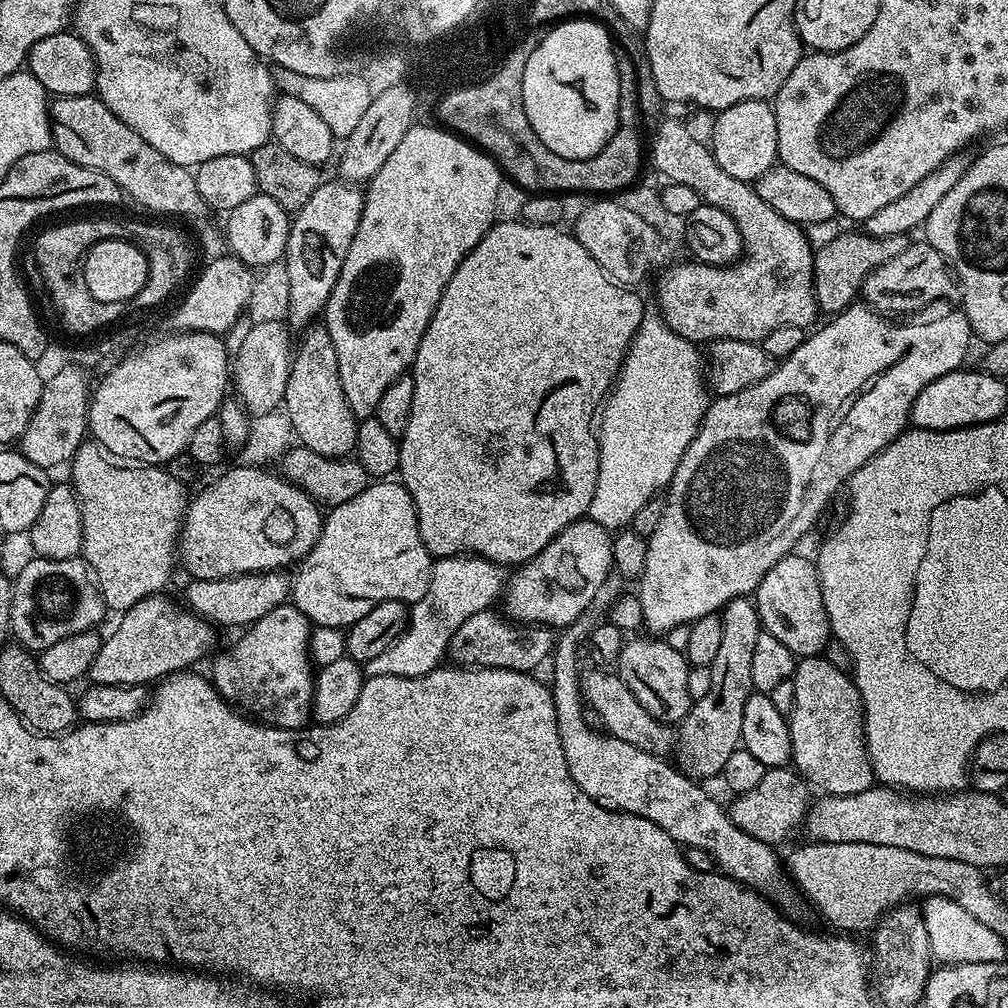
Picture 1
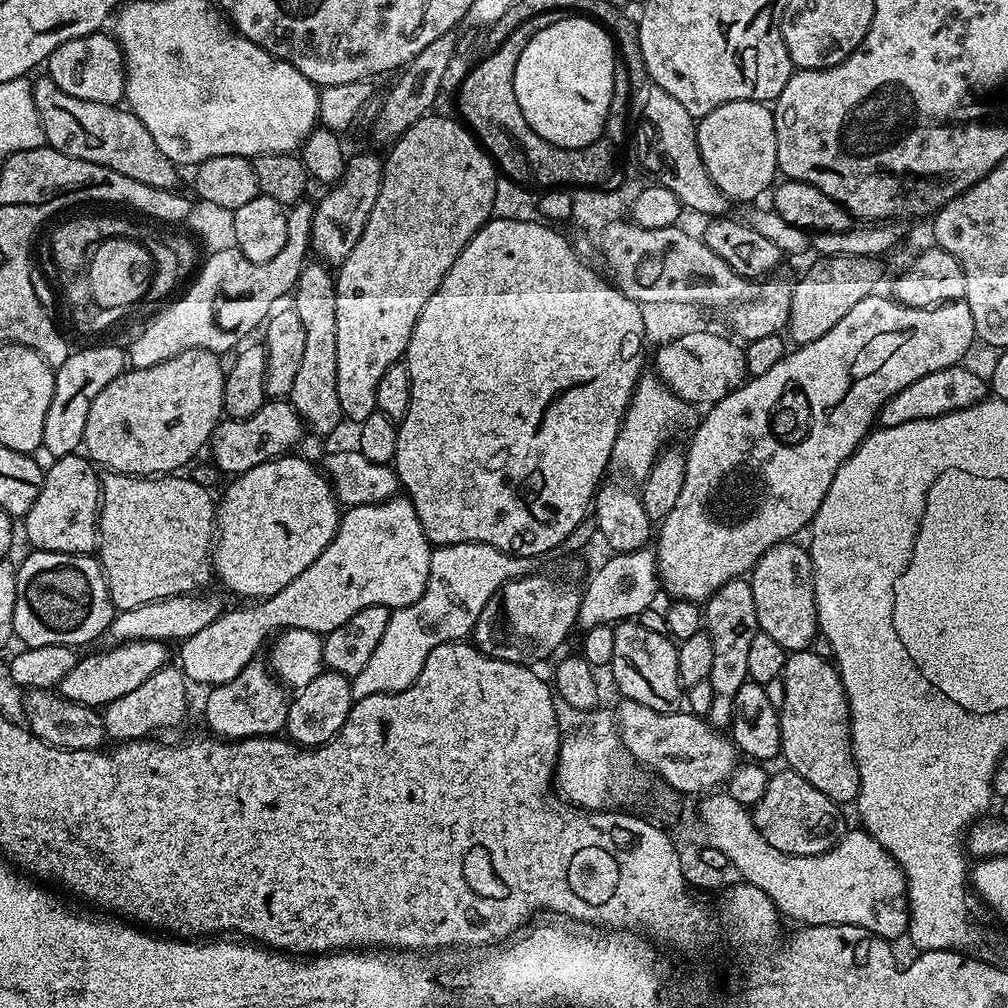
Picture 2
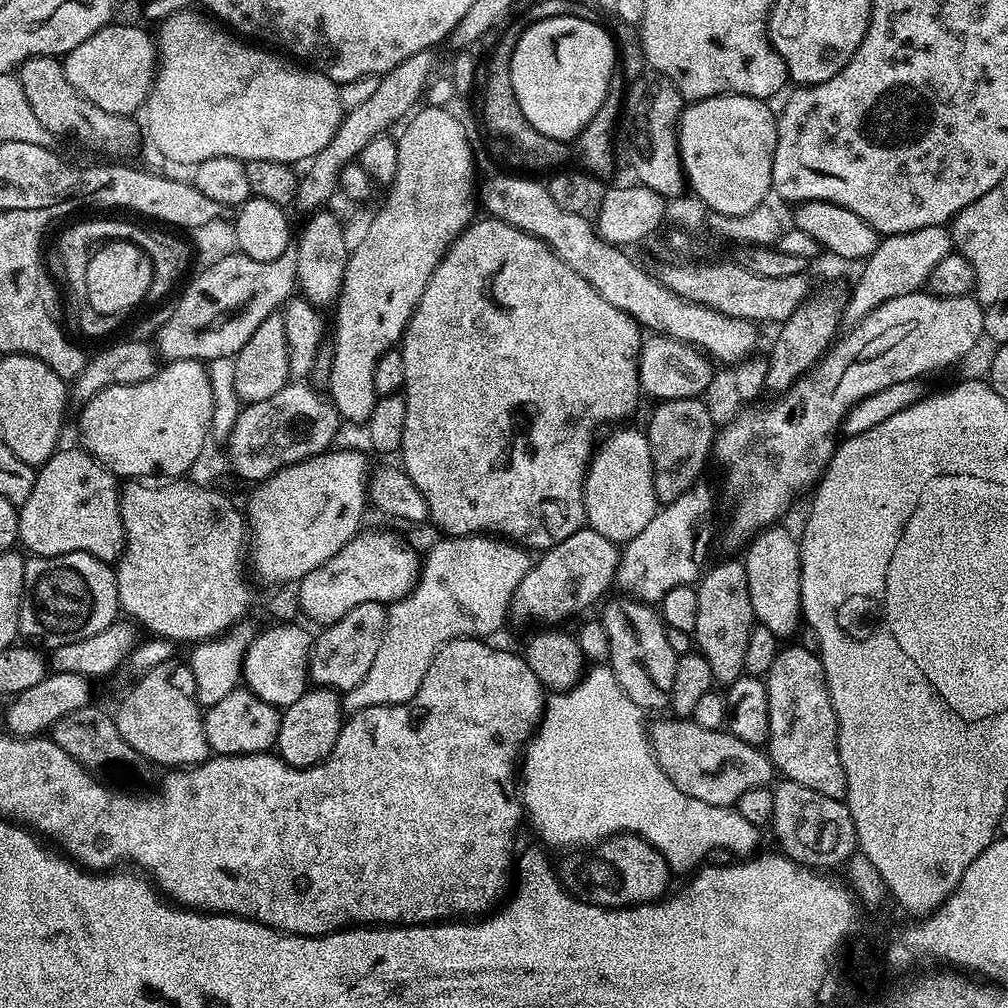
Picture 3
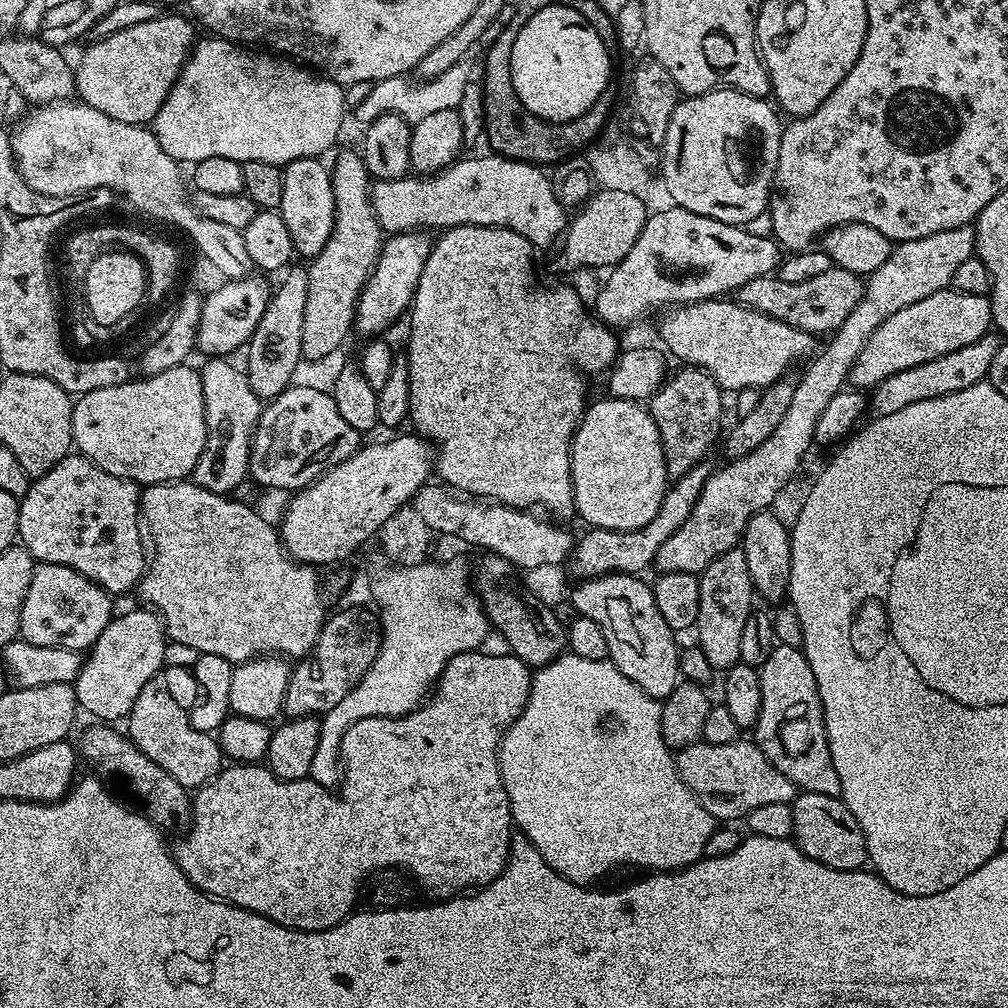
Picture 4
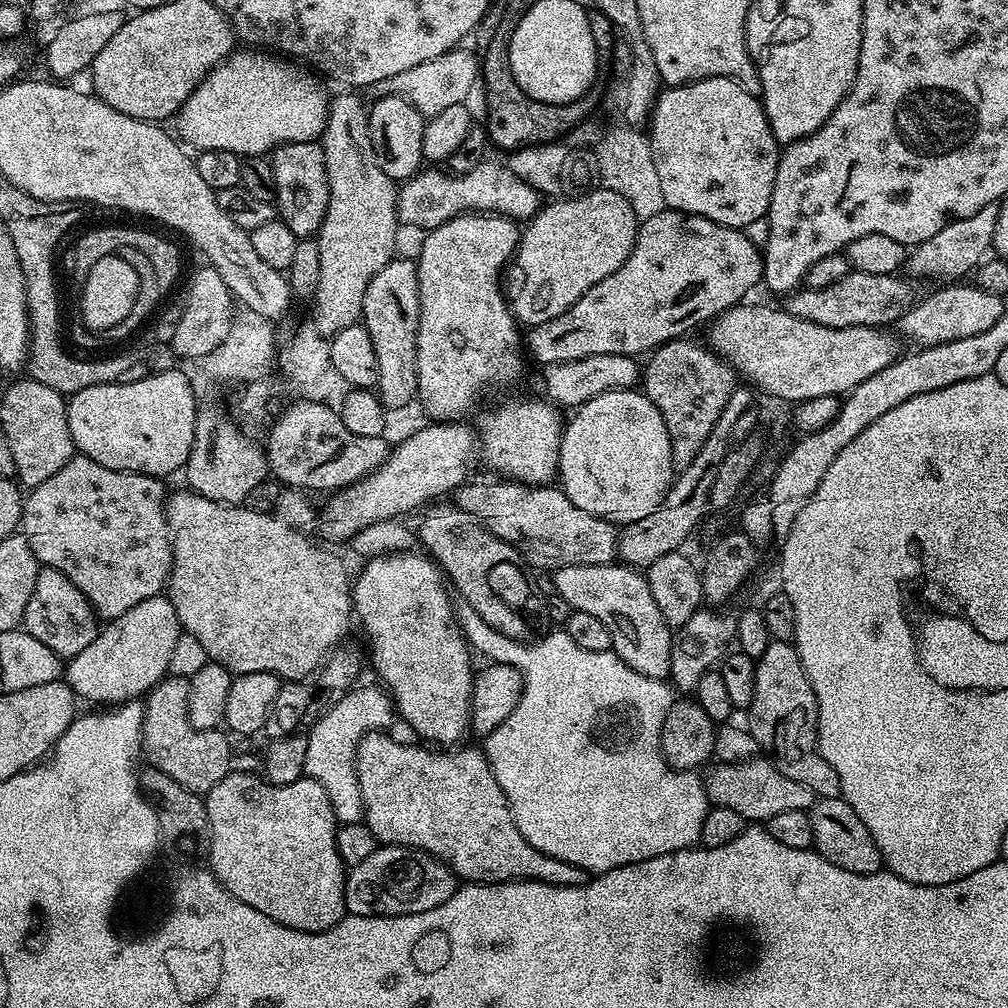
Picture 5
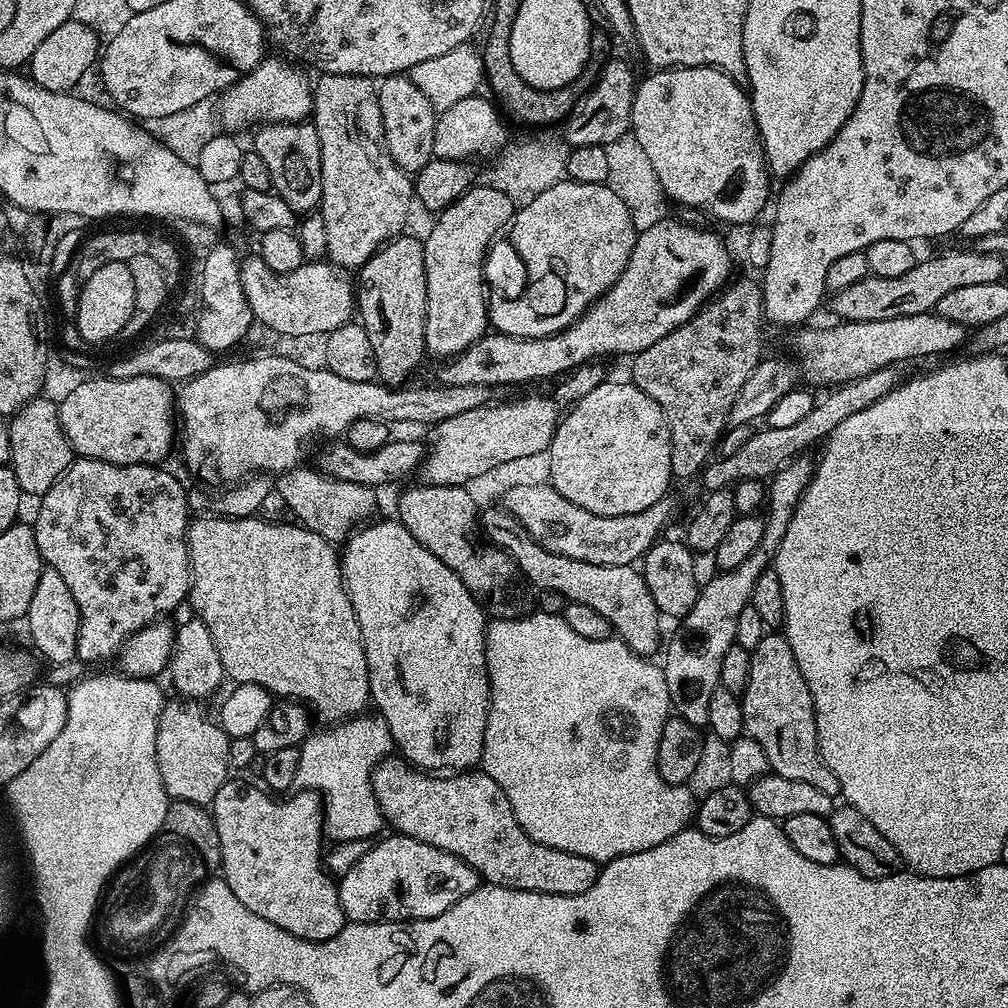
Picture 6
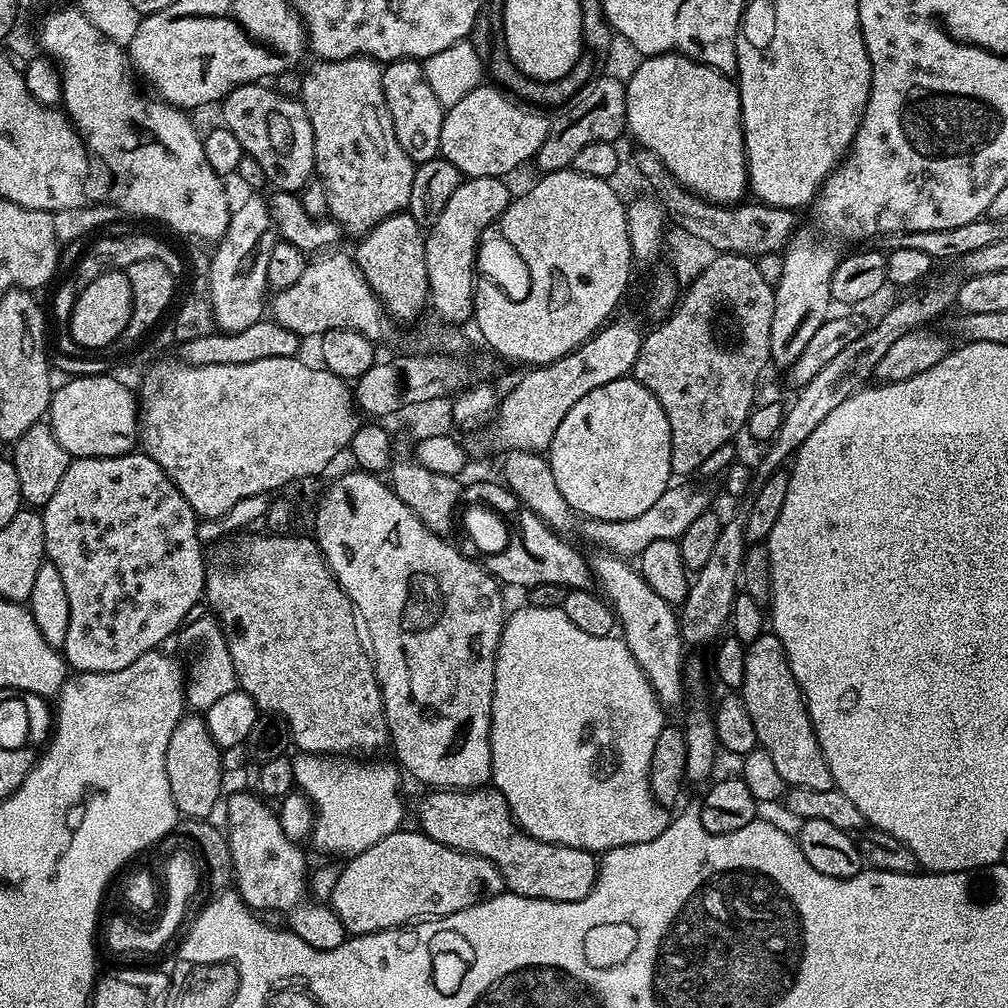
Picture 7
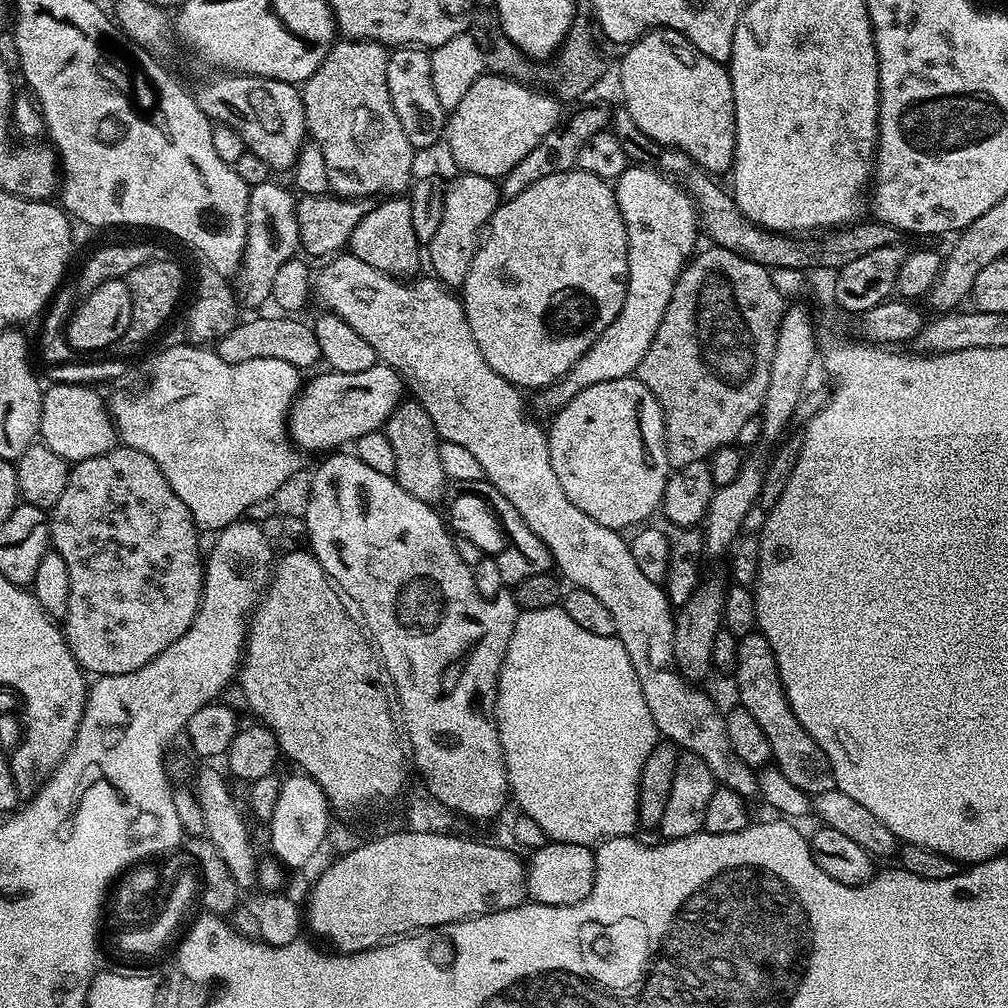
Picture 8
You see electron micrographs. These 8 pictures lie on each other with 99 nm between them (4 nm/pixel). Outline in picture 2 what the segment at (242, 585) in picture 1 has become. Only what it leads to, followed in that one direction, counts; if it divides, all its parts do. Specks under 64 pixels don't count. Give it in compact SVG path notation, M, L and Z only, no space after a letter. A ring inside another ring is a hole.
M185 594L171 596L154 602L146 602L142 606L134 606L134 610L117 611L113 615L106 636L112 644L124 644L127 640L163 640L165 642L181 642L214 622L225 611L226 604L220 596L204 596L208 594Z

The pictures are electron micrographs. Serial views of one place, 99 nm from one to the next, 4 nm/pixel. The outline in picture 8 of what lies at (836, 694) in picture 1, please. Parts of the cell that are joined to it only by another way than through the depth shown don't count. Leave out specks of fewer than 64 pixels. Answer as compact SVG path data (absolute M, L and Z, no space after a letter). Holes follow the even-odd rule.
M759 630L739 637L734 679L736 679L736 692L740 695L739 707L750 710L758 726L762 726L762 734L766 734L766 742L770 742L775 767L780 768L782 774L786 774L786 779L794 786L798 786L798 790L807 792L809 797L836 787L836 779L826 754L820 749L818 742L810 738L802 722L798 722L786 698L774 650L770 650L770 642L766 642L766 638Z

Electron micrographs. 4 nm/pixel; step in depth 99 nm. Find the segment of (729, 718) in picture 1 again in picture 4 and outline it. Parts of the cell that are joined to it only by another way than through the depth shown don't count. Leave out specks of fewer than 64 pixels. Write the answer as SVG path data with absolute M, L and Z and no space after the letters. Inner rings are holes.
M741 547L726 551L714 562L699 573L700 593L698 594L698 618L694 635L695 643L710 658L710 666L714 670L727 670L740 663L742 650L742 630L746 626L746 618L754 611L752 596L754 589L750 578L750 566L746 566L746 554Z

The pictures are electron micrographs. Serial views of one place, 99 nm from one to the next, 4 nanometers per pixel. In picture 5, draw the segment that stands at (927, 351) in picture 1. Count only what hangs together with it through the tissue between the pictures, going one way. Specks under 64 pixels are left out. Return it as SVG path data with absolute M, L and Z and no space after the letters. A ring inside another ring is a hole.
M952 282L940 286L937 292L928 297L917 299L916 303L900 317L898 332L901 337L913 340L913 345L927 346L954 342L958 338L971 338L973 334L982 334L982 330L990 330L998 318L1006 310L1006 300L1003 296L986 294L986 290L977 288L972 282Z

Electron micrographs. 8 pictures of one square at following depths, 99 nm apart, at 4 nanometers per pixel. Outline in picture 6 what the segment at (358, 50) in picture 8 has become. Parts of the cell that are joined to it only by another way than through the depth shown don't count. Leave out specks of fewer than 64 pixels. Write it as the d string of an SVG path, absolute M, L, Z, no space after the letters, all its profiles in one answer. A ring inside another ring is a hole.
M324 74L315 81L312 90L312 115L311 123L316 125L318 130L318 142L322 154L322 194L318 210L322 214L322 222L326 222L326 246L328 247L327 259L341 270L358 270L378 251L383 244L388 243L393 236L401 235L408 224L408 211L414 208L414 180L407 172L403 172L390 158L390 154L384 145L384 127L382 126L382 110L378 106L377 85L369 77L355 76L354 74Z

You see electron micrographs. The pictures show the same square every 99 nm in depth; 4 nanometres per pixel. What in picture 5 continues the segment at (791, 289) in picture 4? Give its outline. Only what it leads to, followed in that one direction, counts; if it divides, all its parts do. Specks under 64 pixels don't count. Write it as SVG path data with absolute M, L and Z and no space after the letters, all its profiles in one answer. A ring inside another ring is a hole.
M849 270L846 278L838 278L830 286L809 288L801 286L783 297L784 311L794 314L794 318L806 318L806 322L818 322L818 326L835 328L874 328L892 326L916 303L918 293L912 289L911 279L903 280L903 275L866 274Z

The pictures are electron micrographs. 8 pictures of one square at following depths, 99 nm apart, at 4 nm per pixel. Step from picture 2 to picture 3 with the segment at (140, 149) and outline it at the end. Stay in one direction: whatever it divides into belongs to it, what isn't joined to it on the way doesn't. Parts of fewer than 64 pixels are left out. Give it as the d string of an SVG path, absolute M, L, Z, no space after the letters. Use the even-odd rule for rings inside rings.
M31 56L20 65L18 79L30 109L34 110L35 117L53 137L73 136L78 143L97 148L100 152L112 155L109 156L112 158L128 158L124 156L130 155L139 146L142 132L137 121L135 124L132 116L110 114L73 92L64 73L64 65L57 57Z

